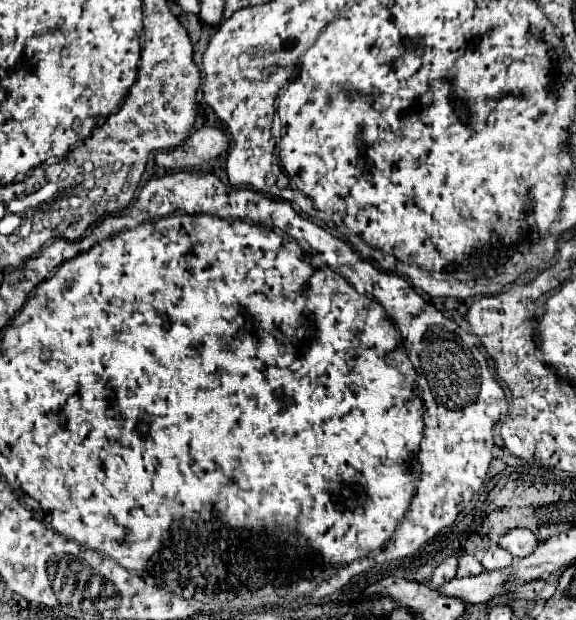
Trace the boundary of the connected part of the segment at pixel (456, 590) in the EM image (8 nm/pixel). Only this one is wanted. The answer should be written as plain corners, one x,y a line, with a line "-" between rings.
501,570
495,572
481,572
477,576
469,578
453,578
445,586
437,588
441,596
457,596
463,602
489,602
493,596
505,592
509,576
505,576

